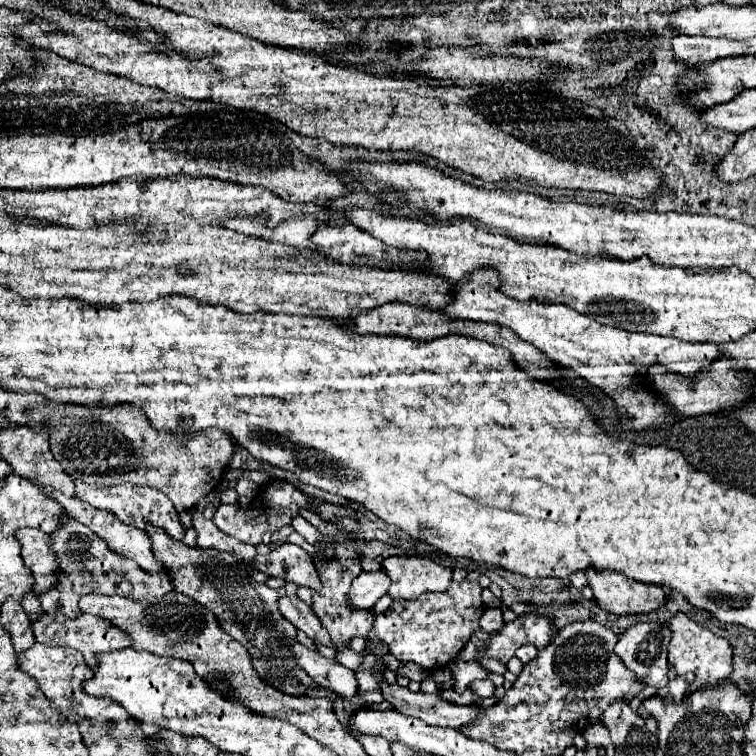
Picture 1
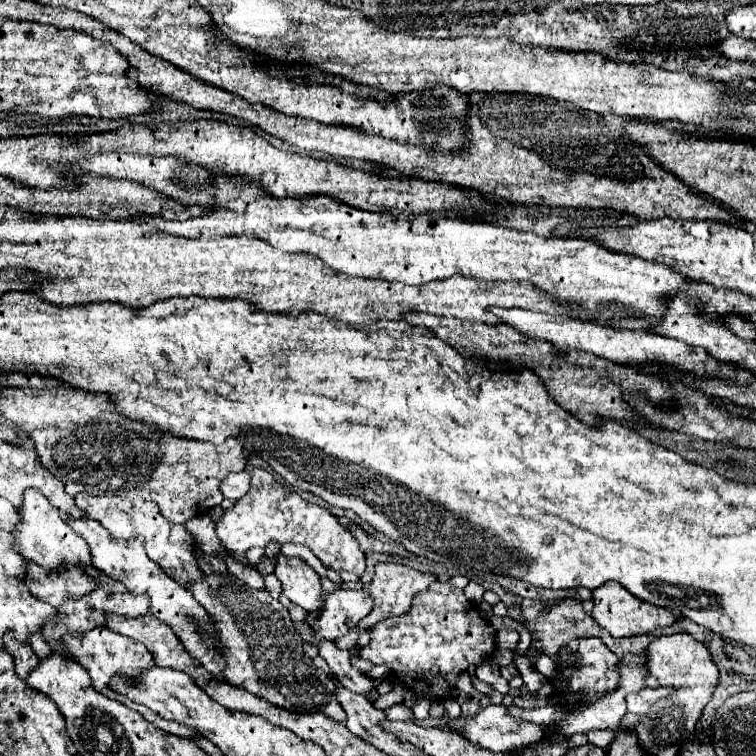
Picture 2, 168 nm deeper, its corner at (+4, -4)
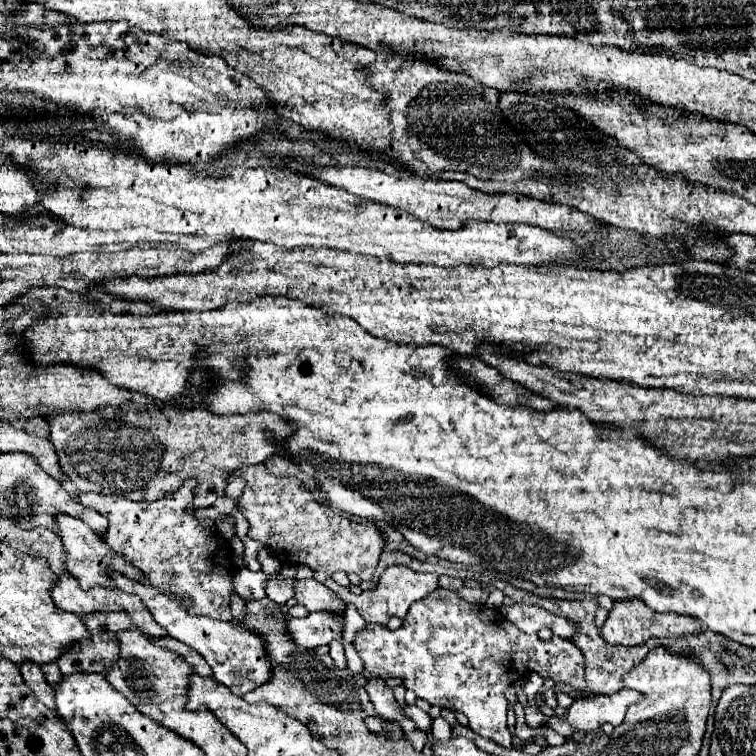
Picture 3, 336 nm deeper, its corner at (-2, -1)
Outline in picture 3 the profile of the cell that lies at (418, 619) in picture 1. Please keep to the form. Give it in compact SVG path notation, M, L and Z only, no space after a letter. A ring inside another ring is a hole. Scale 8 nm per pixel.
M436 588L436 590L430 592L424 600L418 600L416 604L412 604L412 608L408 610L408 614L406 614L406 618L404 618L404 622L402 622L402 626L400 626L398 630L386 630L384 626L368 624L366 630L356 636L354 646L356 646L362 662L364 662L364 668L366 668L368 672L372 672L374 676L378 676L378 678L400 678L406 688L410 688L410 690L416 692L418 698L428 700L430 704L436 704L436 706L440 706L440 708L464 712L468 718L468 722L470 722L468 726L470 726L476 734L480 734L482 738L494 740L496 744L500 744L500 746L504 746L504 748L520 748L520 750L526 750L524 746L514 746L514 744L512 744L512 736L510 736L510 732L508 732L508 724L506 724L506 708L508 708L508 704L506 704L506 698L504 698L506 688L508 688L514 680L518 680L520 676L524 676L524 674L528 674L528 672L538 672L540 676L552 676L554 682L566 682L566 684L568 684L570 688L574 688L574 690L586 688L586 682L584 682L584 656L582 656L582 652L580 652L570 640L566 640L566 638L552 636L548 642L542 642L536 634L524 634L524 632L518 630L512 622L506 622L506 618L500 618L498 614L500 614L498 610L492 610L492 608L486 608L486 606L478 606L478 604L470 604L470 602L462 600L462 598L460 598L456 592L452 592L452 590Z

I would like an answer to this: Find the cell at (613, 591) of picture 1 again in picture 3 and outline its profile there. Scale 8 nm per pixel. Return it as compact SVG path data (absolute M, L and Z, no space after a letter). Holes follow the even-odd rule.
M614 600L614 606L608 612L608 618L606 618L606 622L604 622L600 632L602 632L604 640L610 642L610 644L634 646L634 644L646 642L648 638L660 638L660 636L672 638L672 636L680 636L680 634L688 634L688 632L698 634L700 632L700 624L698 624L696 618L680 616L680 614L674 614L674 612L658 616L642 600Z

